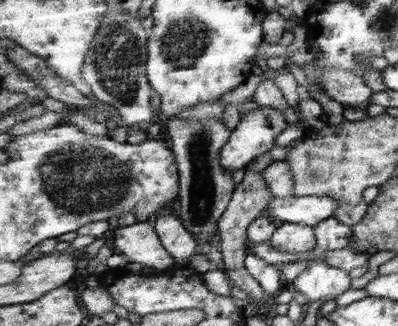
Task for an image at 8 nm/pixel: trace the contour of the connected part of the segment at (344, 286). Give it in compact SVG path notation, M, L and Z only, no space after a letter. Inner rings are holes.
M313 261L307 271L303 271L294 282L297 290L304 294L309 303L336 301L353 289L353 277L341 267L333 267L327 261Z

